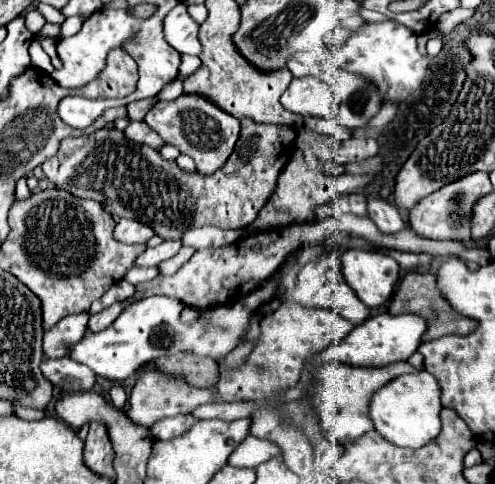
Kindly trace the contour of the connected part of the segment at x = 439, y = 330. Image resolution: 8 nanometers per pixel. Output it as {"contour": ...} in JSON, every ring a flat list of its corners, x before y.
{"contour":[[408,272,408,274,402,278,402,282,400,282,400,286,398,286,398,290,396,290,396,294,394,294,392,302,390,302,390,310,388,310,388,312,390,312,390,314,414,312,414,314,426,318,428,330,426,330,426,334,424,334,424,338,422,338,424,342,436,340,436,338,442,338,442,336,448,336,448,334,466,336,466,334,474,332,474,330,478,328,478,322,472,320,472,318,460,316,460,314,450,306,450,302,440,294,440,290,438,290,438,286,436,286,436,280,438,280,438,278,436,278,434,272]]}

